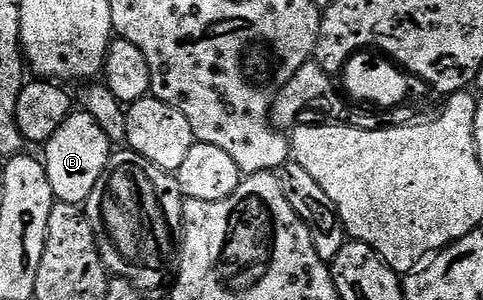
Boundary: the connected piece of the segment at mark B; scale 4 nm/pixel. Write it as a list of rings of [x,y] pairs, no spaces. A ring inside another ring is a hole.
[[[72,112],[65,124],[61,124],[61,128],[57,128],[57,132],[53,132],[53,136],[45,143],[45,150],[49,184],[56,199],[61,202],[83,204],[93,192],[97,180],[101,180],[111,160],[113,145],[93,116],[84,112]]]

